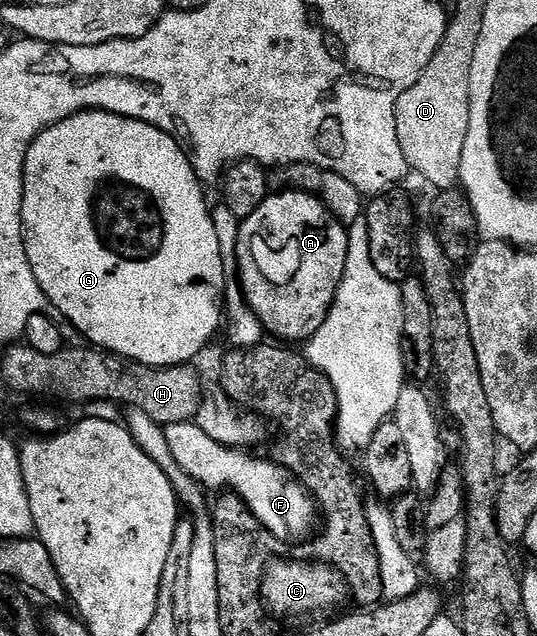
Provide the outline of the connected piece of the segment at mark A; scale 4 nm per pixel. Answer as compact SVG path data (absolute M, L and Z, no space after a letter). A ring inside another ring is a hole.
M300 191L271 192L264 203L252 211L252 215L241 218L239 225L242 226L238 229L236 273L242 279L242 294L258 316L263 330L282 343L309 341L316 331L320 331L342 282L350 242L347 226L336 220L332 211L328 211L321 196Z

